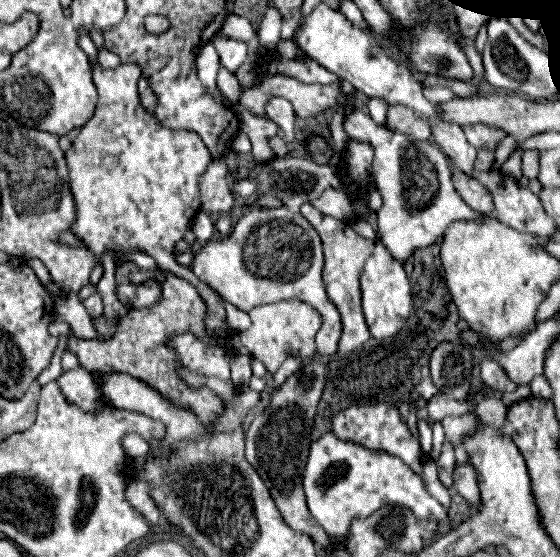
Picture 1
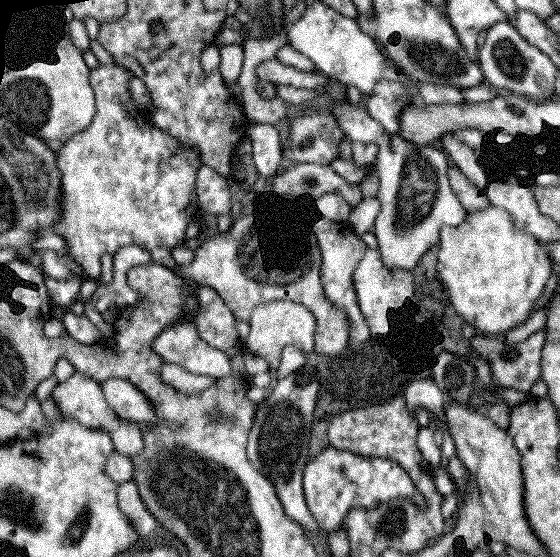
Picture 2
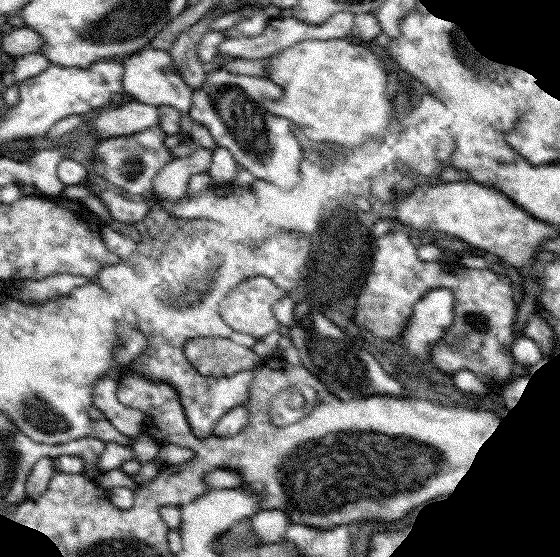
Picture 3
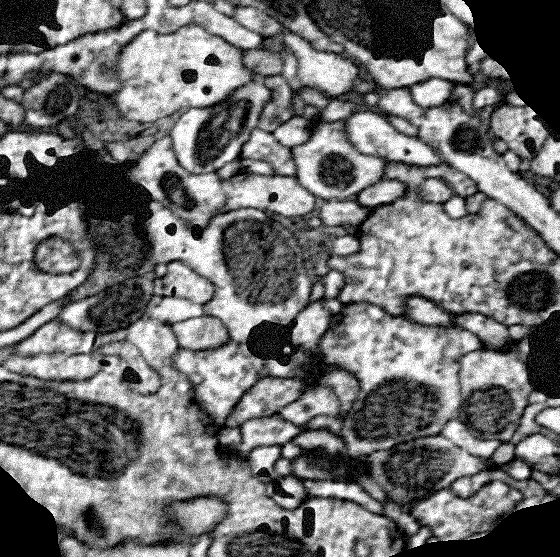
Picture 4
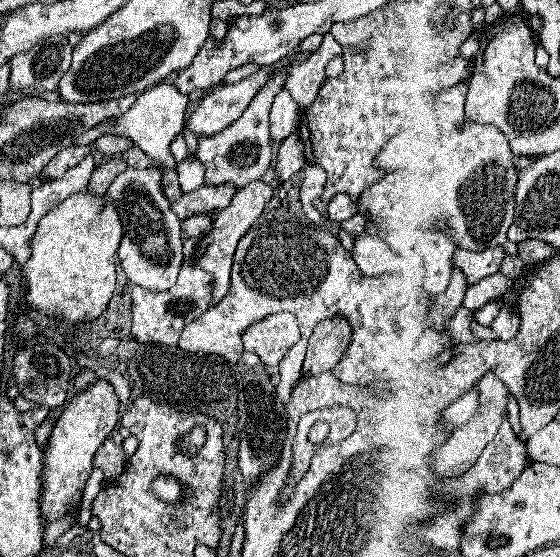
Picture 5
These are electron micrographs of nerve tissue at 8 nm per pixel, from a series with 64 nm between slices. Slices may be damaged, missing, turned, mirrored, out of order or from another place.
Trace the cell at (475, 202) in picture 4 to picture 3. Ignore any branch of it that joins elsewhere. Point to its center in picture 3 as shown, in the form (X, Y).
(41, 172)

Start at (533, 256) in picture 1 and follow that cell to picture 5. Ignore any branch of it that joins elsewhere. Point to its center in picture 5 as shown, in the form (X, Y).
(72, 273)

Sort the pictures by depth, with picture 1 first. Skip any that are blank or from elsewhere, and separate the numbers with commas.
1, 2, 3, 5, 4

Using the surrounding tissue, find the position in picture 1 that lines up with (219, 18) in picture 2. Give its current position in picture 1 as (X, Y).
(219, 18)

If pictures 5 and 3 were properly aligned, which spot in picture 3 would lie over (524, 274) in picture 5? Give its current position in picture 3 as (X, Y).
(71, 486)

